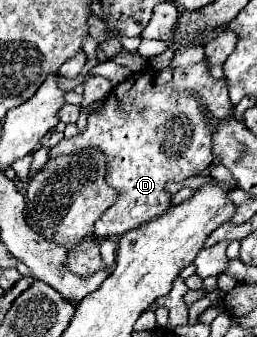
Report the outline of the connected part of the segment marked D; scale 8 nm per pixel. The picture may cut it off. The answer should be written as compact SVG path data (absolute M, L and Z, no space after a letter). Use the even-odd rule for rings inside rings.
M204 61L190 65L190 67L174 69L174 77L166 85L154 85L154 77L150 75L150 69L146 69L142 73L132 75L130 79L126 79L126 83L122 83L122 87L112 89L112 93L106 97L102 109L88 117L86 129L82 133L78 133L72 139L62 139L56 147L52 147L50 159L58 157L58 155L72 153L72 151L82 149L82 147L98 147L108 157L106 183L110 187L116 187L120 191L120 195L118 195L114 207L110 207L96 221L96 227L94 227L96 237L124 235L126 231L132 231L132 229L140 227L142 223L156 219L158 215L166 213L166 209L170 207L170 201L172 201L166 185L170 181L182 183L184 179L196 177L200 171L204 171L214 161L212 151L210 151L212 149L212 133L204 121L204 113L200 109L202 103L218 119L228 117L228 113L232 111L232 105L228 99L226 79L222 79L222 81L212 79L212 75L206 71Z

